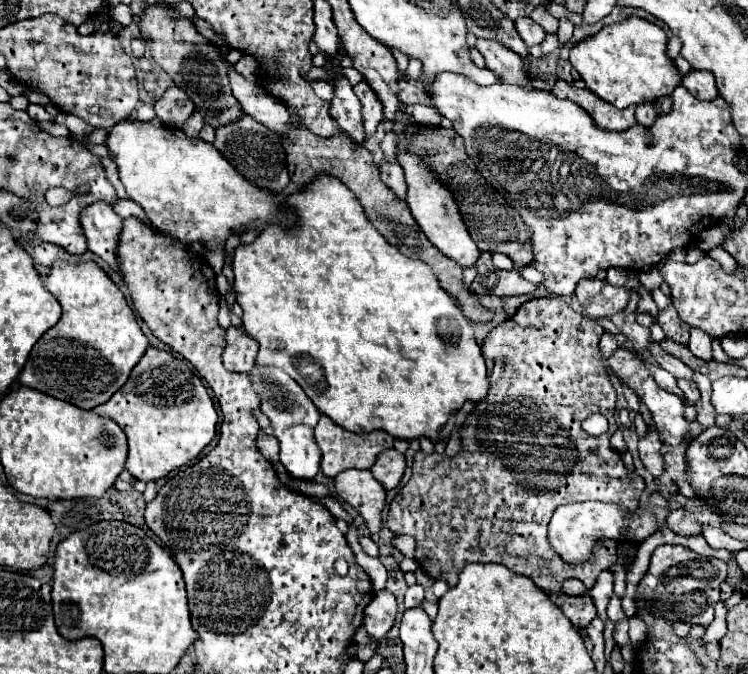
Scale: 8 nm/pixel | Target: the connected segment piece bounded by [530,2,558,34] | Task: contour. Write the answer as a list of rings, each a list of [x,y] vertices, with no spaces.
[[[546,2],[538,4],[538,6],[534,8],[534,12],[530,14],[530,18],[532,18],[534,22],[538,22],[542,28],[546,28],[548,34],[556,34],[556,32],[558,32],[558,20],[548,12],[548,4],[546,4]]]

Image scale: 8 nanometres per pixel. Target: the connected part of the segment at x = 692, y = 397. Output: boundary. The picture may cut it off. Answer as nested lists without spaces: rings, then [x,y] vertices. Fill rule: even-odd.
[[[678,378],[678,386],[680,386],[680,390],[686,394],[686,398],[688,398],[690,404],[692,404],[692,402],[698,402],[700,392],[698,392],[698,388],[692,384],[692,380],[688,380],[688,378]]]

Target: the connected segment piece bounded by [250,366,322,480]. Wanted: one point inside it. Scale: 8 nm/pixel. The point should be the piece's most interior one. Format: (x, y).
(294, 427)

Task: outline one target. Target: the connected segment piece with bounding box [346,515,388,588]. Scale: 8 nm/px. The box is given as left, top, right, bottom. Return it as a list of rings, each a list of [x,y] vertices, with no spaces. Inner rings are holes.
[[[357,515],[353,525],[350,526],[350,530],[348,530],[348,534],[346,534],[346,540],[348,540],[348,544],[350,544],[352,552],[354,552],[356,562],[358,562],[358,564],[362,566],[362,570],[370,576],[372,588],[384,588],[384,586],[386,586],[386,578],[388,578],[388,572],[386,572],[384,564],[382,564],[378,558],[370,558],[370,556],[362,550],[360,542],[358,542],[358,530],[356,530],[356,528],[362,523],[364,523],[362,516]]]

